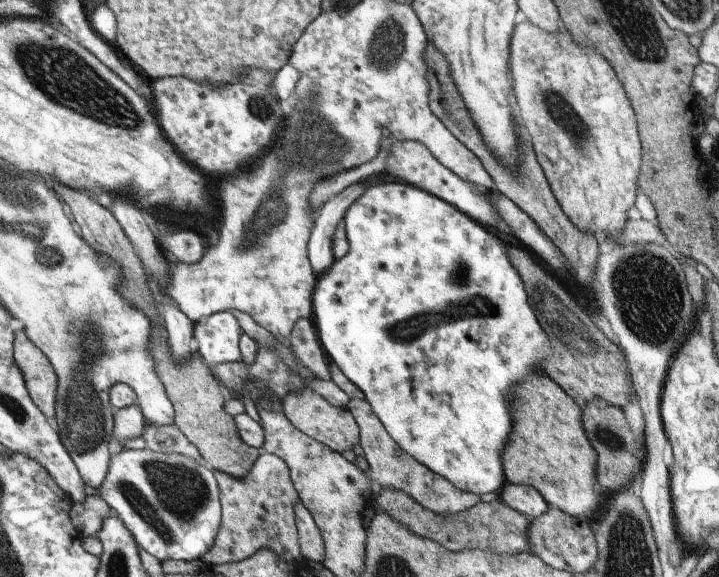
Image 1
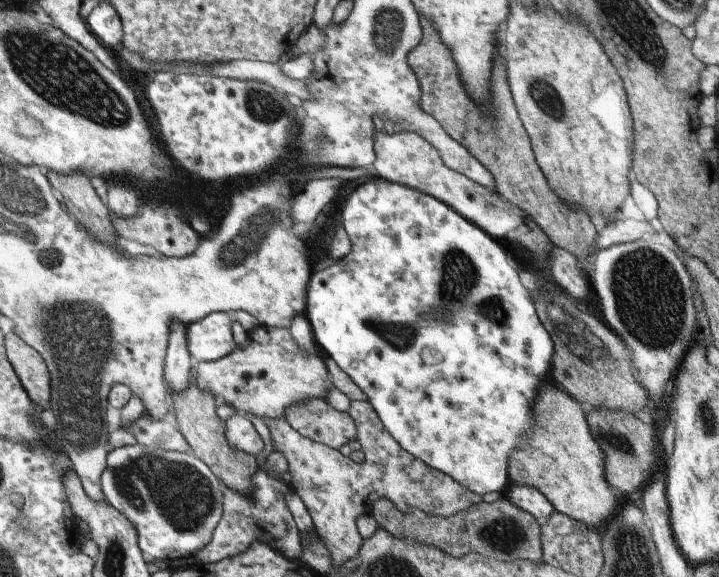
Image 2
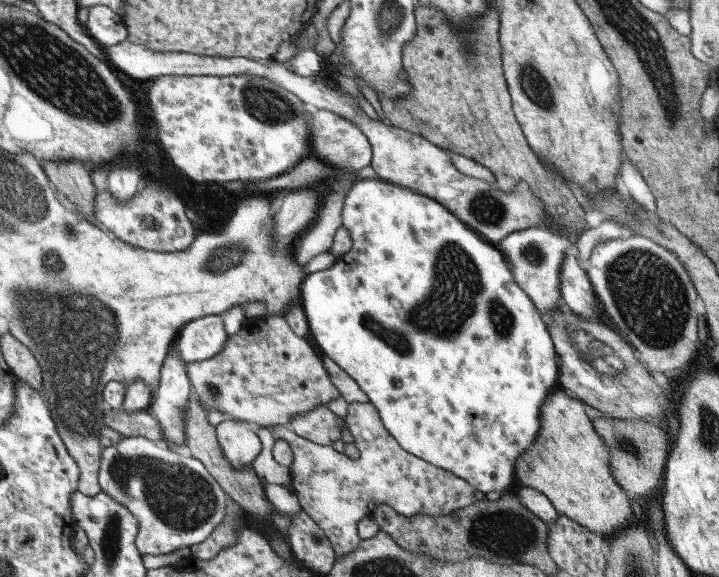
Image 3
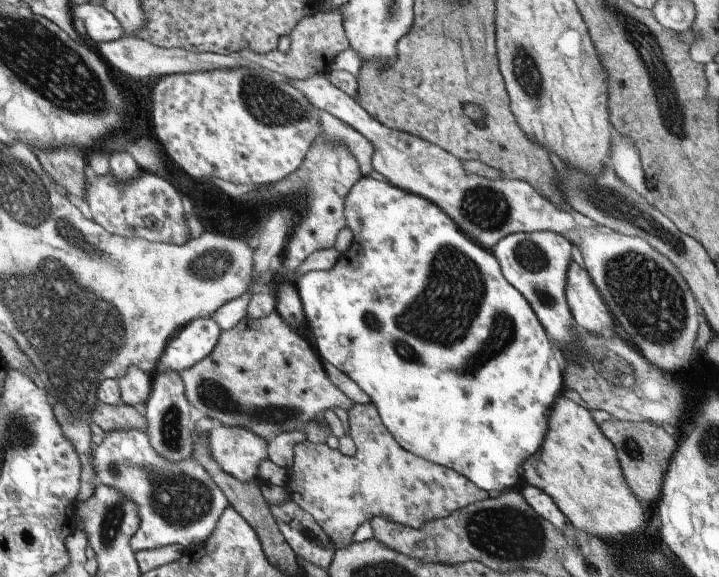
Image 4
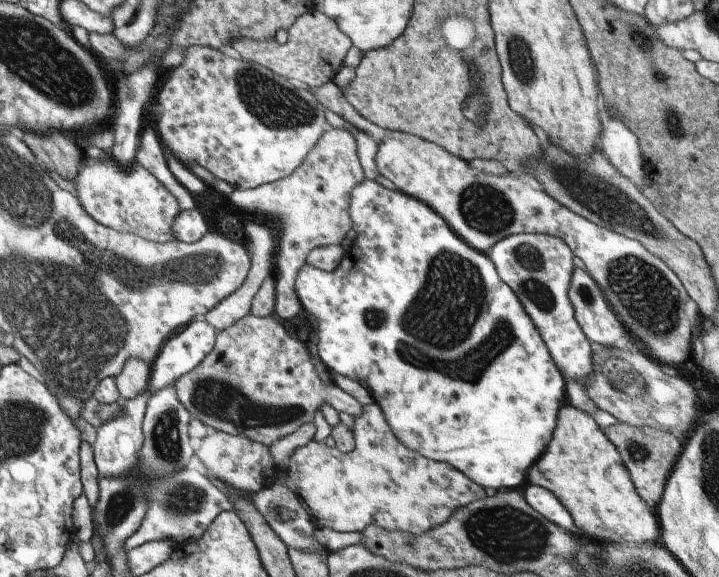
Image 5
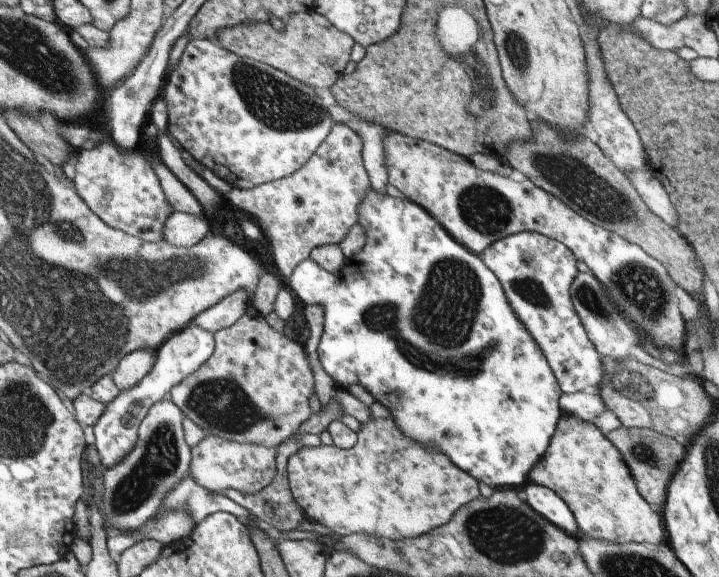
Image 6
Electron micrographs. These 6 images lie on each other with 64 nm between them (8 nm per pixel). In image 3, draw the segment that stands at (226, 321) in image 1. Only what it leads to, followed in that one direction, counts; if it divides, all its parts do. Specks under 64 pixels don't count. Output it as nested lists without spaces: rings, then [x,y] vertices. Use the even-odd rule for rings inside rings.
[[[205,315],[192,320],[182,326],[176,332],[172,341],[173,352],[188,365],[191,362],[209,360],[219,350],[223,350],[223,344],[227,340],[221,315]]]

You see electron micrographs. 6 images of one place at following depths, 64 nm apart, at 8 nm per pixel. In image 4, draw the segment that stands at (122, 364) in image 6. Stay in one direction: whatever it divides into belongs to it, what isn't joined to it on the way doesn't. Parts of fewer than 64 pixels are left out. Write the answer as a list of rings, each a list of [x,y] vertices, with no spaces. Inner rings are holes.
[[[129,366],[127,371],[116,379],[120,402],[131,407],[143,405],[148,398],[152,382],[151,375],[135,366]]]

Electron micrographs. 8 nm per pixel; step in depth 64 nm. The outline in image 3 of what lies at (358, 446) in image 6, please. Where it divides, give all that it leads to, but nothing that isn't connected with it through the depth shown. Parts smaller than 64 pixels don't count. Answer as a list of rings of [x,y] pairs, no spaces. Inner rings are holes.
[[[327,356],[321,359],[321,363],[331,384],[349,403],[344,420],[359,458],[351,460],[330,446],[301,438],[288,426],[275,426],[271,433],[274,440],[283,440],[291,450],[292,460],[288,466],[291,480],[287,488],[295,494],[302,511],[315,522],[331,544],[334,560],[355,550],[359,541],[357,522],[371,516],[379,504],[387,504],[405,518],[416,515],[434,518],[447,516],[485,499],[485,493],[471,488],[455,474],[405,452],[385,430],[375,407],[355,381]]]

